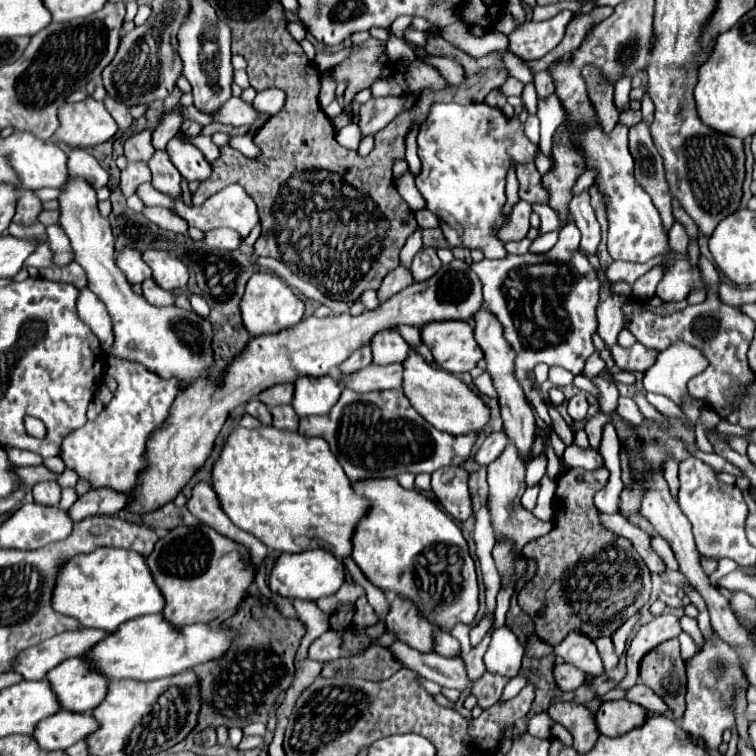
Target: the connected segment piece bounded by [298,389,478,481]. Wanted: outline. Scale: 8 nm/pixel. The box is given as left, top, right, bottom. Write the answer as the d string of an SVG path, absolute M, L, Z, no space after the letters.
M344 389L338 403L324 417L302 417L298 431L302 435L320 435L330 445L330 451L336 455L350 481L396 477L404 471L414 475L434 473L434 469L440 467L460 465L470 457L478 439L478 433L456 437L428 425L428 421L412 409L400 389L372 393Z

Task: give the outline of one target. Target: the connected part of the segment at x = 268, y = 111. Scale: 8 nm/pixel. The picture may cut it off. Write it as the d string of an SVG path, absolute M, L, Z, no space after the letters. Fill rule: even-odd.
M272 88L258 92L253 100L253 106L260 114L260 118L256 123L252 123L252 125L250 125L248 133L256 133L256 131L264 125L264 122L266 122L269 117L280 111L285 100L286 94L280 89Z

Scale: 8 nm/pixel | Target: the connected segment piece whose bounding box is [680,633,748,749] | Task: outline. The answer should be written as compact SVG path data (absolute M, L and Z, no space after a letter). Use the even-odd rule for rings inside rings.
M716 633L712 641L706 641L704 647L686 667L688 673L688 693L686 693L686 711L680 719L680 727L694 737L704 739L708 749L718 749L722 743L722 733L734 725L734 707L732 707L732 687L748 687L746 677L740 669L740 659L734 647L724 643Z

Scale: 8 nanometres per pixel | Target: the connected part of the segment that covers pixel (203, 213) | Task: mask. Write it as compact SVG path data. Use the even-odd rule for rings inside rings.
M144 183L140 185L140 189L136 191L136 195L142 199L142 203L146 207L154 207L154 205L160 205L160 207L168 207L172 211L176 211L190 227L198 227L202 231L210 231L210 229L216 229L216 227L230 227L230 229L236 229L242 237L248 237L248 233L254 229L254 225L258 225L258 211L256 211L256 203L252 201L252 197L248 197L248 193L244 189L240 189L240 185L228 185L226 189L218 191L216 195L212 195L208 201L204 201L202 207L186 207L182 203L182 199L176 203L172 201L170 197L162 195L160 191L156 191L150 183Z

